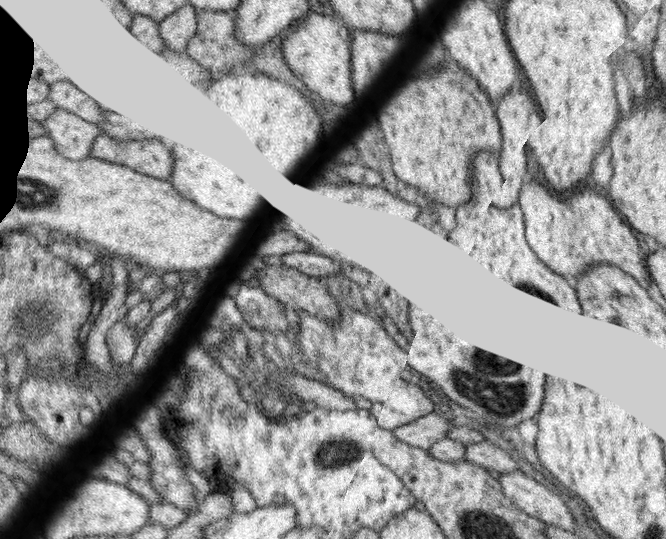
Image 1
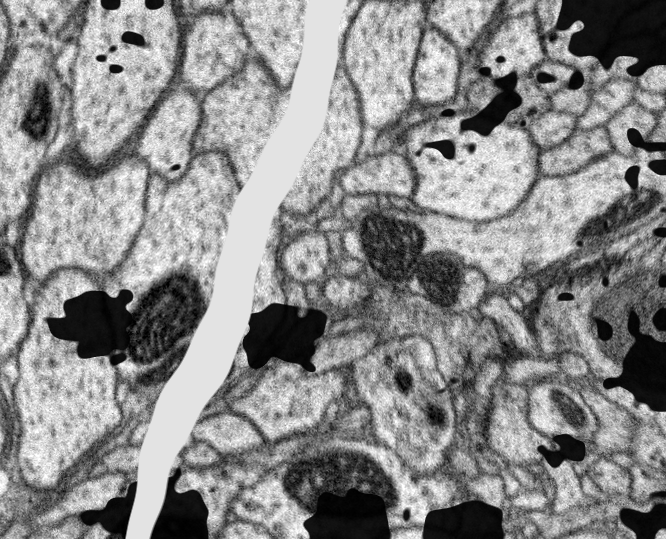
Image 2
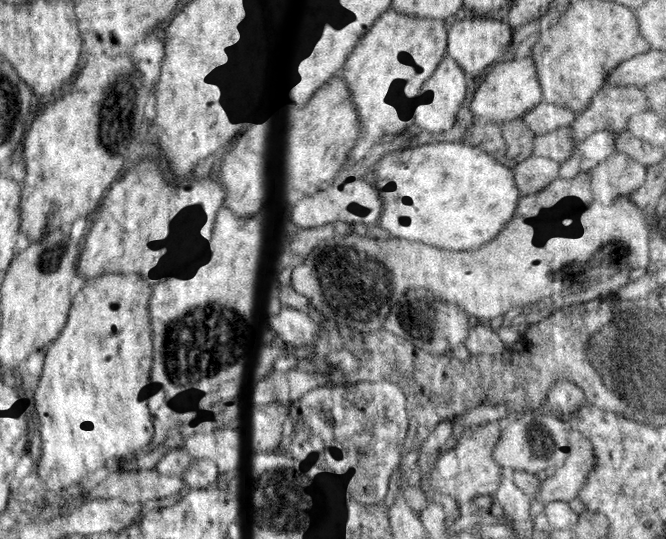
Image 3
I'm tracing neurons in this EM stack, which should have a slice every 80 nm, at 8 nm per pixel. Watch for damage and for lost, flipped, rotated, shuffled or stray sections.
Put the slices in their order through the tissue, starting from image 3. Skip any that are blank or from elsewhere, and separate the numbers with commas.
3, 2, 1

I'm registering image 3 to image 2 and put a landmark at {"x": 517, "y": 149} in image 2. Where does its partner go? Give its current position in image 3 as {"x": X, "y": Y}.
{"x": 509, "y": 188}

